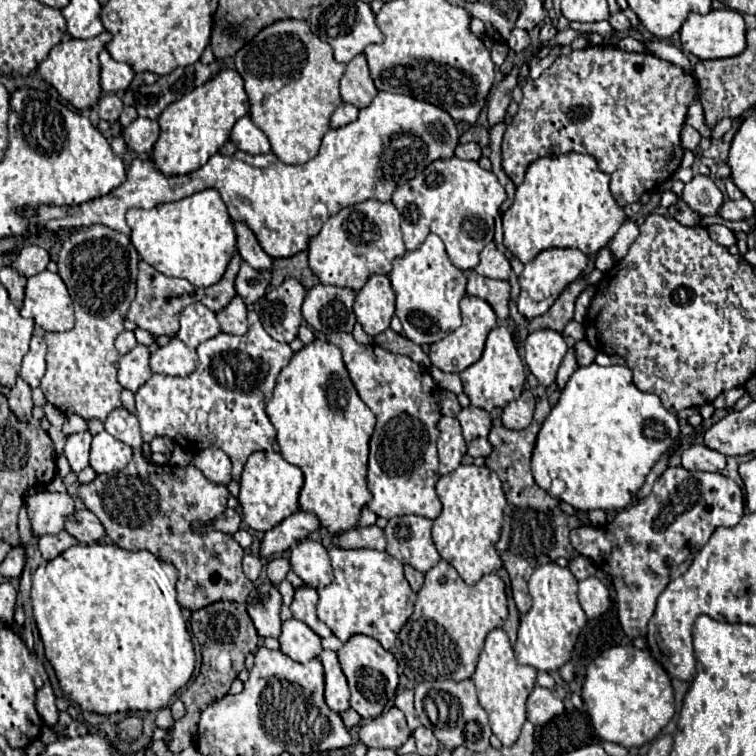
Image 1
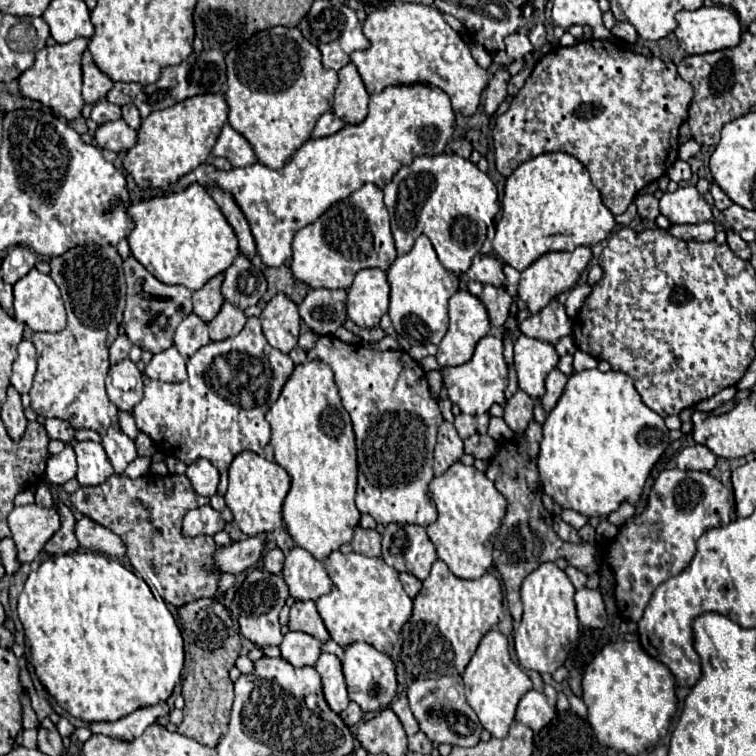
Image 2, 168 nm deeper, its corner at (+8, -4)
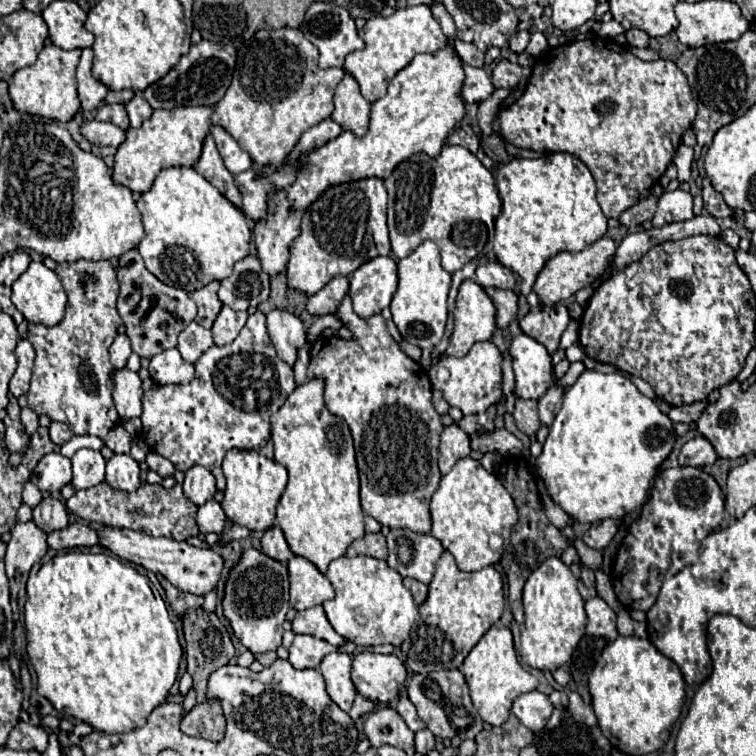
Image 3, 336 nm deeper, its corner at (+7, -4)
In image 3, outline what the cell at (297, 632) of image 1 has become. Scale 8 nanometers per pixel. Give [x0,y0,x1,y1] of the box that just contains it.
[289,634,337,670]

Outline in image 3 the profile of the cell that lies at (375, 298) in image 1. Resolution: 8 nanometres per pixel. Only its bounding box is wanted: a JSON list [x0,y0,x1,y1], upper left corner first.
[349,256,397,318]

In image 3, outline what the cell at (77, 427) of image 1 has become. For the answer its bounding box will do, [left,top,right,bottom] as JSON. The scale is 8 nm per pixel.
[49,422,73,446]

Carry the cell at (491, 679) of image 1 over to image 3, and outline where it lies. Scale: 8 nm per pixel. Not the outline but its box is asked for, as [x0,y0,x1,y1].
[461,624,539,726]

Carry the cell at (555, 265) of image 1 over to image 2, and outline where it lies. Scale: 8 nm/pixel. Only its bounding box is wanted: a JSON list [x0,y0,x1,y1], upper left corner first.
[518,246,592,314]

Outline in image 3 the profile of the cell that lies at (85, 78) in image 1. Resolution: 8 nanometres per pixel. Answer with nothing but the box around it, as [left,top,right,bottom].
[9,44,81,122]

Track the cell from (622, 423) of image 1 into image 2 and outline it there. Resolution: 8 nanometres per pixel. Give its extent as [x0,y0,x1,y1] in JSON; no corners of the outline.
[538,370,670,518]

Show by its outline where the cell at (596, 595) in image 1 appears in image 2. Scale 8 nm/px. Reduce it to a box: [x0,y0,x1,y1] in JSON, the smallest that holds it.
[574,588,608,628]

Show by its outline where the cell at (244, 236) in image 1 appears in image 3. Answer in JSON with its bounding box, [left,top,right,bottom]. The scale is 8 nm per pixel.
[195,134,241,206]

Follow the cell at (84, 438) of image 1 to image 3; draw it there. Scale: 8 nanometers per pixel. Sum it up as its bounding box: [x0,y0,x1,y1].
[31,452,71,494]

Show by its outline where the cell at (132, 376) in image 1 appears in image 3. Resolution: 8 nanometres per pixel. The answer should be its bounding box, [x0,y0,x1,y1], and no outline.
[113,368,143,422]

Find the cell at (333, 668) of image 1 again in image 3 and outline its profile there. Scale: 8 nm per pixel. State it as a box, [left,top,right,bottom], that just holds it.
[319,652,357,712]

